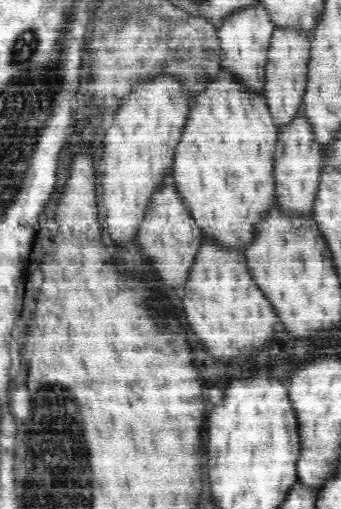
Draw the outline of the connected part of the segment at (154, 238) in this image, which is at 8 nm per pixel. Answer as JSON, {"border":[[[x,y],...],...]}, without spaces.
{"border":[[[170,172],[170,187],[166,187],[166,191],[162,191],[158,199],[154,199],[154,211],[150,211],[150,219],[142,223],[142,235],[138,235],[138,243],[142,245],[142,251],[152,259],[154,269],[168,285],[188,281],[188,273],[192,271],[194,257],[197,257],[196,253],[200,250],[203,239],[198,226],[192,221],[190,213],[187,213],[178,190],[175,189],[172,175],[173,172]]]}

